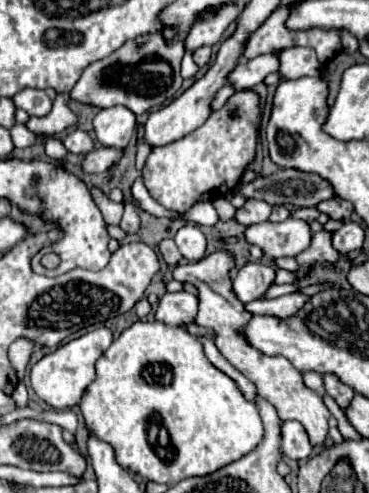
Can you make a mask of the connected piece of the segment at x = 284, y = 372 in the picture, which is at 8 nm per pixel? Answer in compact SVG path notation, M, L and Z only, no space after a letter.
M221 249L215 251L195 263L185 263L185 265L177 265L173 271L173 279L177 281L187 281L191 285L197 287L199 291L199 315L197 315L197 323L201 327L213 329L215 331L215 345L219 347L221 355L235 367L239 369L247 379L251 379L257 387L257 393L267 399L279 413L279 419L295 419L299 423L303 423L303 427L309 433L311 445L321 445L327 437L327 419L331 417L331 413L327 411L327 407L323 405L323 399L307 389L303 385L301 373L295 371L295 367L283 359L281 355L263 355L261 351L255 351L255 347L251 347L251 343L247 343L247 339L243 339L243 335L239 335L239 331L251 321L251 313L245 309L245 305L239 301L239 297L233 291L233 283L229 277L229 271L235 267L235 259L229 251Z

